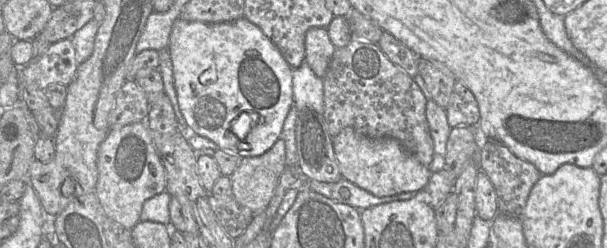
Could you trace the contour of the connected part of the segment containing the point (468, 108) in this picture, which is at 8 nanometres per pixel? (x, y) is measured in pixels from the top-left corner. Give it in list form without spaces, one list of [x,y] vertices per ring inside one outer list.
[[[456,81],[454,85],[446,113],[451,128],[479,125],[480,110],[476,98],[461,81]]]

